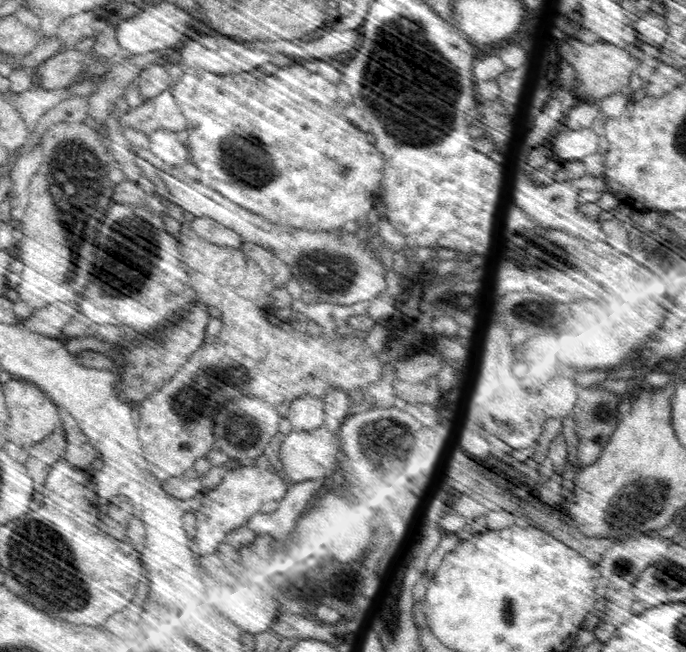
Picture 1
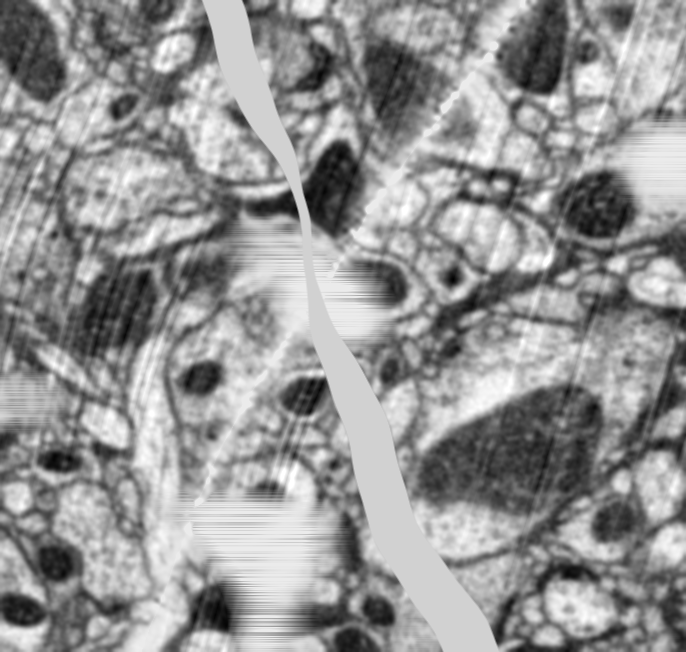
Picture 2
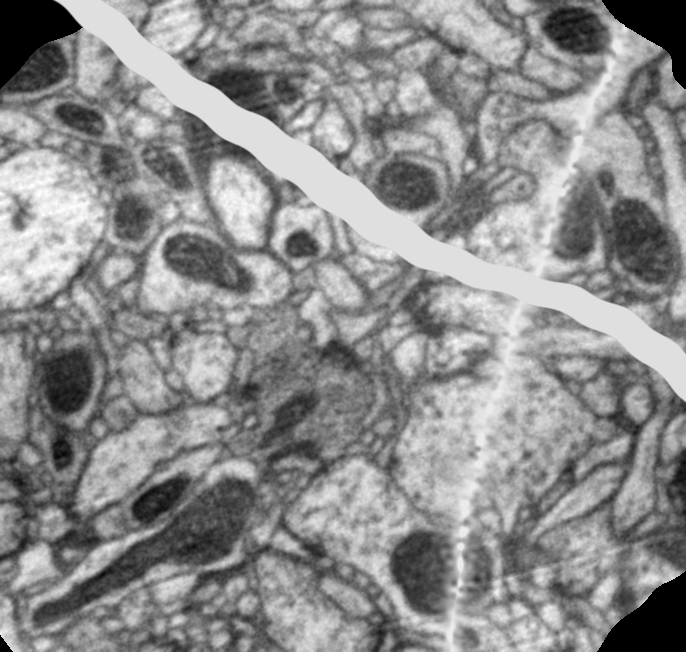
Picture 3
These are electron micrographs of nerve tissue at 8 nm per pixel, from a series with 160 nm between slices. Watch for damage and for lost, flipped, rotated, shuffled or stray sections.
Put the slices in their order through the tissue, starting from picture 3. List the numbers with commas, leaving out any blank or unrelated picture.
3, 1, 2

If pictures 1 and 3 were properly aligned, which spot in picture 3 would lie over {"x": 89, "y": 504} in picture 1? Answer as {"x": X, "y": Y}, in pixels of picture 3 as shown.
{"x": 445, "y": 31}

